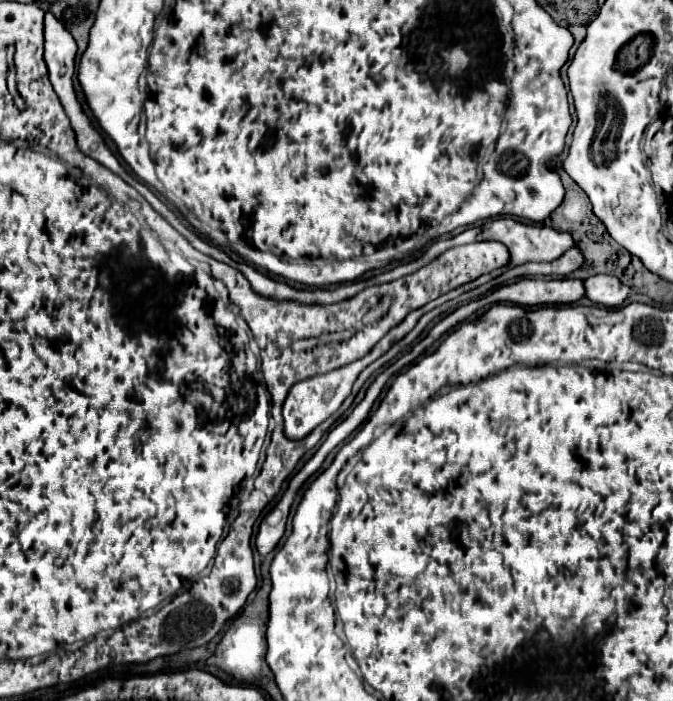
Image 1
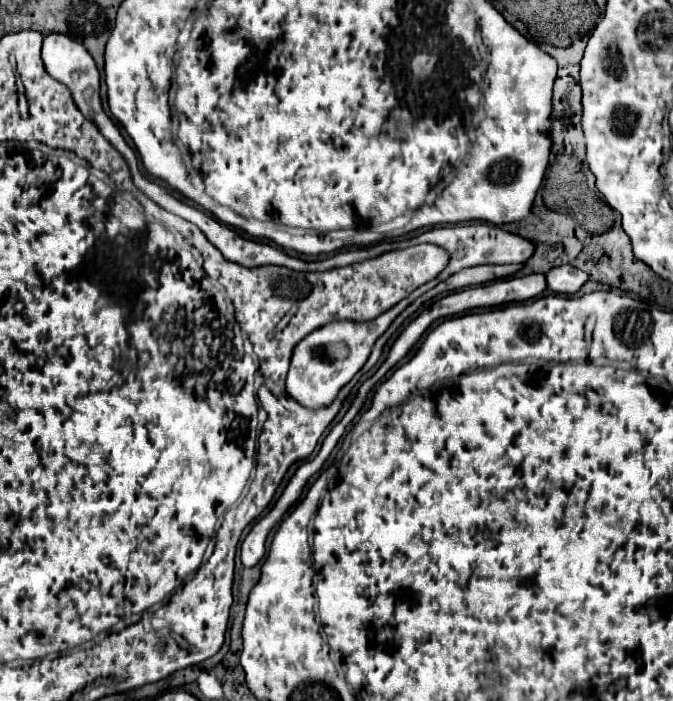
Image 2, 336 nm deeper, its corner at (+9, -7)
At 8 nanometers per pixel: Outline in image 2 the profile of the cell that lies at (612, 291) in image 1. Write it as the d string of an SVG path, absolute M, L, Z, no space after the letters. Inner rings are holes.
M569 264L557 266L557 270L549 270L547 274L547 286L557 294L575 294L587 280L589 276L583 270Z

